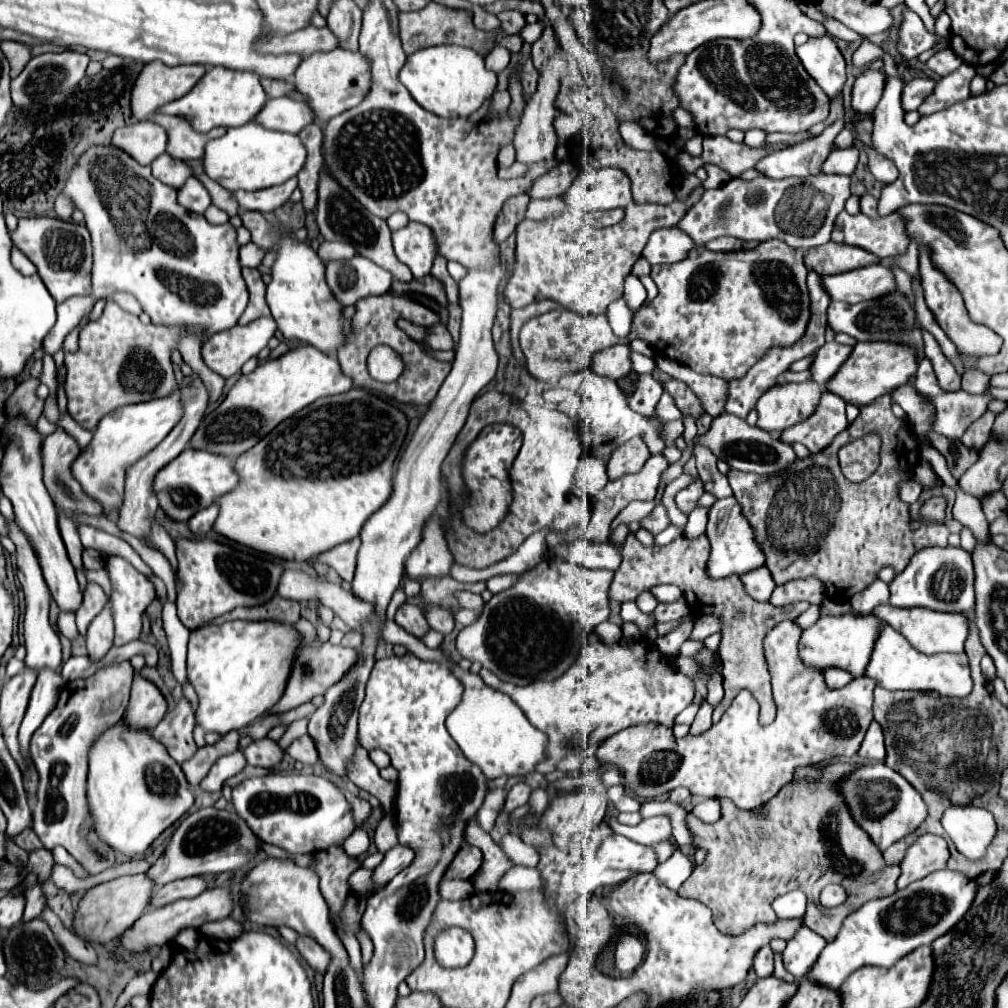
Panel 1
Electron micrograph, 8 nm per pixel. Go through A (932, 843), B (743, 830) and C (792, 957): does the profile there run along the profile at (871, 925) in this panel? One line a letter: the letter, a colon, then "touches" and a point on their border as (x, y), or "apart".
A: touches (921, 878)
B: touches (855, 909)
C: touches (815, 959)

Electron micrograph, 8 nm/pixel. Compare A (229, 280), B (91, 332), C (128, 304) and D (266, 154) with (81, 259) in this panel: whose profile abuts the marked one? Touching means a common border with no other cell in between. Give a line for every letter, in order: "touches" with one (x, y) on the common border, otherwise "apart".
A: touches (92, 256)
B: apart
C: apart
D: apart

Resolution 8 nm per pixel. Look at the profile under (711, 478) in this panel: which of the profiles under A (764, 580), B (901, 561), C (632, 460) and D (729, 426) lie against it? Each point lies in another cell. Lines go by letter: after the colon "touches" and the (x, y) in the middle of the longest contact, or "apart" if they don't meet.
A: apart
B: touches (729, 484)
C: apart
D: touches (709, 449)

